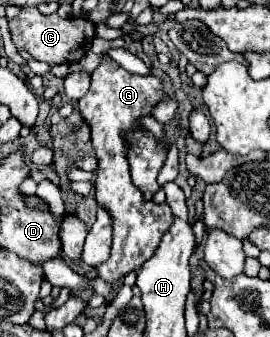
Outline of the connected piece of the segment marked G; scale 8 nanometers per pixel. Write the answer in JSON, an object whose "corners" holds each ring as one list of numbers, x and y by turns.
{"corners":[[105,57,103,63,91,73,89,91,79,99,79,113,91,129,91,143,99,159,95,199,103,207,109,207,109,215,113,217,111,255,105,263,101,263,101,267,97,267,97,273,111,285,121,281,129,271,139,271,141,263,155,253,161,235,173,223,173,213,169,205,157,205,155,201,147,201,145,197,141,197,141,191,137,191,137,187,133,185,127,163,129,141,125,137,127,131,141,131,141,117,151,115,159,101,167,97,169,95,159,77,133,75,125,71,119,63,115,63,111,57]]}

